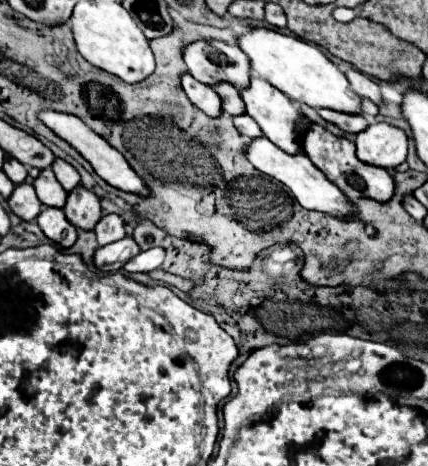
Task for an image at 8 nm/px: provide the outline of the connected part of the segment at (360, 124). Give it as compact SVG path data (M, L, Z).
M319 110L319 116L325 120L325 122L331 122L335 126L339 126L343 132L347 134L359 134L363 132L369 122L365 120L363 114L357 114L357 116L351 116L351 114L343 114L343 112L333 112L333 110Z

